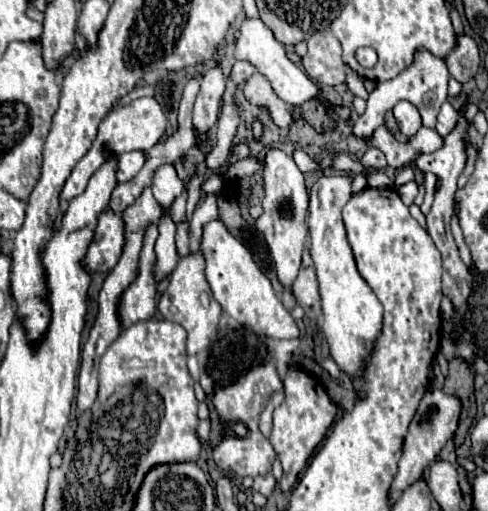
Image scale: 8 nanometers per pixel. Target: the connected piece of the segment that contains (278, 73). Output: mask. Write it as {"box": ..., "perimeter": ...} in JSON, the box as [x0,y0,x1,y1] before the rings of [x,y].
{"box":[234,17,320,105],"perimeter":[[[254,17],[254,19],[244,19],[242,21],[242,27],[240,27],[240,37],[236,41],[236,47],[234,47],[234,57],[236,61],[248,61],[252,63],[262,75],[268,77],[268,81],[272,83],[272,89],[274,93],[288,101],[288,103],[298,103],[302,105],[304,101],[310,101],[314,97],[320,95],[320,87],[296,65],[292,63],[288,57],[286,57],[286,51],[284,51],[284,45],[280,41],[276,41],[274,33],[262,23],[260,17]]]}

